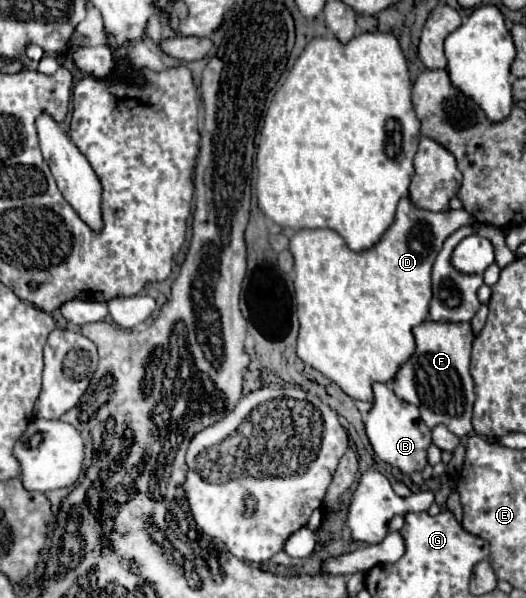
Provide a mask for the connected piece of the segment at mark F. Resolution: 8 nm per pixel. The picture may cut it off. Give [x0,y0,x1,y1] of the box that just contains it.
[391,320,473,436]

